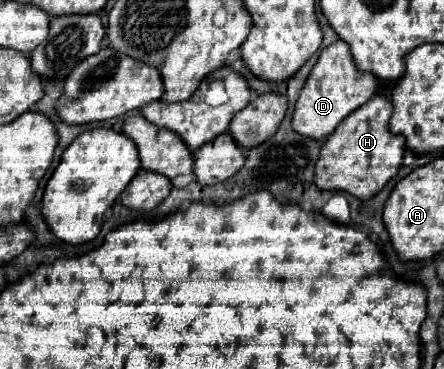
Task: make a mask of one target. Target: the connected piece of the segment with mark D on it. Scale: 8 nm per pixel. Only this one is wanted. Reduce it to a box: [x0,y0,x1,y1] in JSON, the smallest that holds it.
[292,40,378,140]

